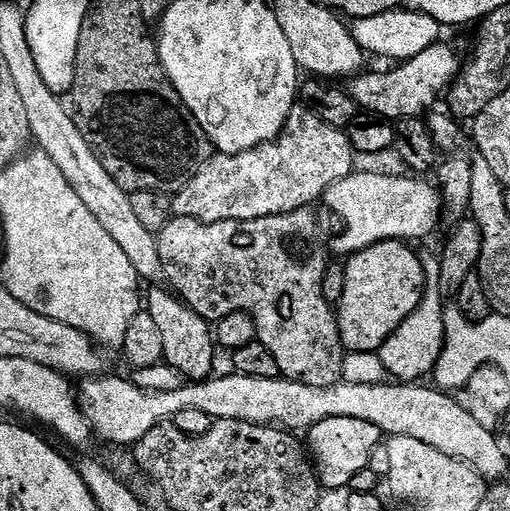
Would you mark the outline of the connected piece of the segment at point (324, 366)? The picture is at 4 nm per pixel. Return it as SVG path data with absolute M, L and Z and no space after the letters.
M305 208L291 211L289 214L270 215L260 219L248 220L222 220L221 222L199 222L193 218L178 218L172 216L165 224L165 227L158 233L156 243L158 244L158 256L162 256L162 268L167 285L171 287L177 298L186 303L194 313L203 318L211 319L212 306L216 306L217 315L242 313L248 314L256 325L256 337L263 346L274 356L281 375L291 382L308 384L310 388L326 388L335 386L344 376L345 349L340 339L340 329L336 323L336 310L334 306L324 298L323 282L326 269L326 259L320 250L316 250L314 243L308 239L308 230L312 226L312 210Z

